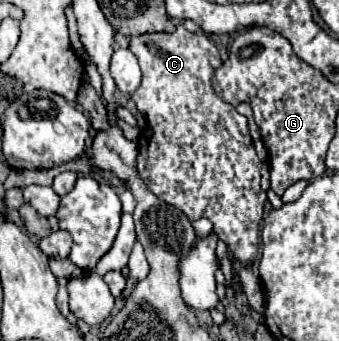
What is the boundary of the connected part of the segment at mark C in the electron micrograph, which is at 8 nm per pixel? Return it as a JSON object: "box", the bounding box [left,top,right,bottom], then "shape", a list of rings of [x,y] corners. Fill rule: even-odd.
{"box":[129,26,267,280],"shape":[[[177,26],[173,34],[155,32],[131,36],[129,50],[139,58],[139,66],[143,70],[143,82],[131,98],[137,110],[147,118],[147,128],[139,136],[139,176],[159,200],[185,212],[189,220],[209,218],[213,222],[213,232],[235,254],[233,276],[237,280],[237,270],[257,258],[261,234],[259,226],[267,194],[261,190],[259,184],[261,160],[257,158],[253,148],[247,118],[241,116],[231,104],[223,102],[211,88],[213,72],[217,66],[221,66],[219,50],[204,32],[187,32],[183,26]]]}

